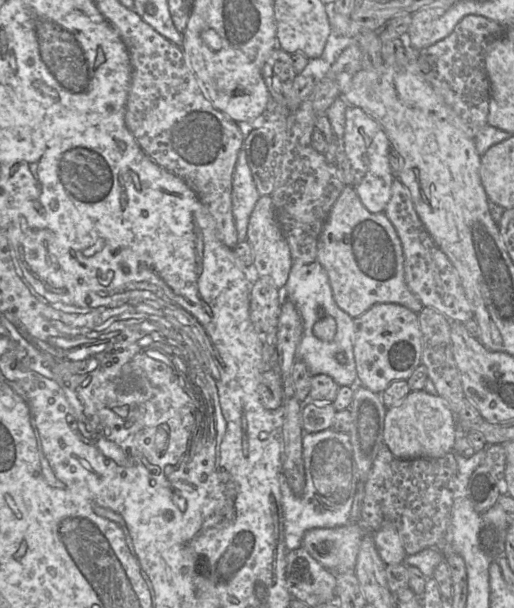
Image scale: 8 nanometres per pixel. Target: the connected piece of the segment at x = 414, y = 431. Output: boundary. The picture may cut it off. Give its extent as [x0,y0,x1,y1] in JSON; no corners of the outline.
[384,390,457,460]

